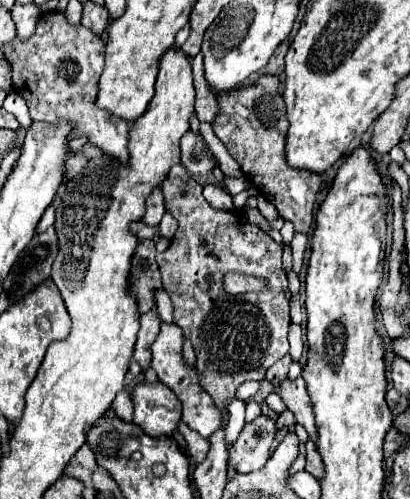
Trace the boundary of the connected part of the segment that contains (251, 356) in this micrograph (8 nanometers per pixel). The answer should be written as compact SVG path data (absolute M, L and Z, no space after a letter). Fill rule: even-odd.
M176 163L176 165L170 169L170 173L166 175L166 179L164 179L162 185L160 185L160 191L164 193L166 211L172 213L172 217L178 221L178 231L176 231L176 235L172 237L170 247L168 247L162 255L156 255L156 263L158 263L158 267L160 267L160 275L162 275L162 285L164 285L164 289L168 291L168 295L170 295L170 299L172 299L172 305L174 305L174 321L182 327L182 331L184 331L184 339L190 339L190 341L192 341L192 347L194 347L194 351L196 351L196 359L198 359L198 361L196 361L196 371L198 371L200 385L202 385L202 389L204 389L206 393L210 393L210 397L214 399L216 407L220 407L220 411L226 413L226 419L228 419L228 405L230 405L232 399L236 399L236 391L238 391L238 387L240 387L244 381L250 381L250 379L254 379L254 381L262 381L264 375L266 375L266 371L268 371L268 367L270 367L272 363L276 363L278 359L282 359L282 357L288 353L290 297L292 297L292 295L290 295L290 291L288 291L286 273L284 273L282 263L280 263L284 245L282 245L282 243L276 243L276 241L274 241L268 233L264 233L260 227L250 225L250 223L242 223L242 217L240 217L236 211L218 211L218 209L212 209L212 207L208 205L208 201L202 197L202 185L198 185L198 181L192 179L192 177L184 171L184 167L182 167L180 163ZM226 273L242 273L242 275L264 277L264 279L268 279L270 289L268 289L268 293L254 295L254 297L230 297L230 295L224 291L224 275L226 275Z

